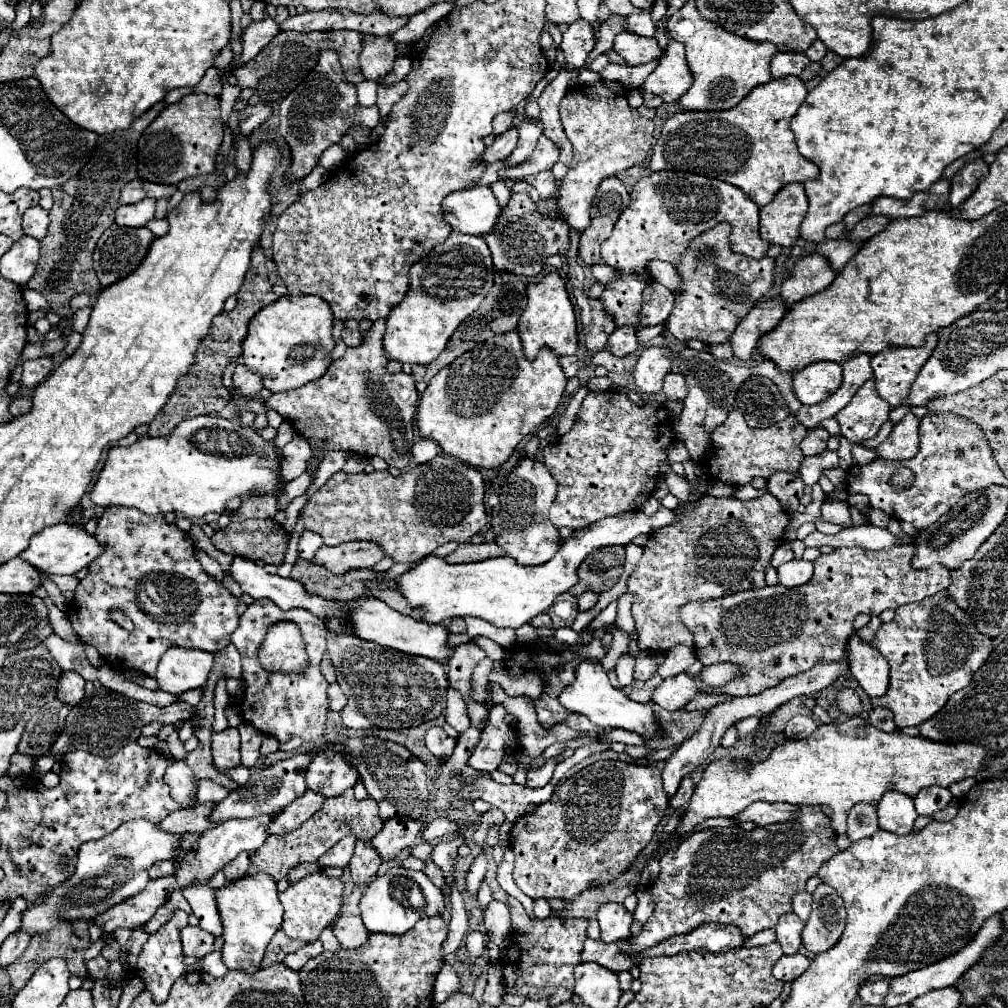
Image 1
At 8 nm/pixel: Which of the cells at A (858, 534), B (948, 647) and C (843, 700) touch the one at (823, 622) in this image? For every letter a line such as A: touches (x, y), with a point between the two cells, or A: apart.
A: touches (869, 548)
B: touches (920, 600)
C: apart

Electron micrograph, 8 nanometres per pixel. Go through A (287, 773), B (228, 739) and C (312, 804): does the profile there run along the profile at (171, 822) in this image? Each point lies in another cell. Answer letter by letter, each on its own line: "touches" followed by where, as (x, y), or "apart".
A: touches (207, 816)
B: apart
C: apart

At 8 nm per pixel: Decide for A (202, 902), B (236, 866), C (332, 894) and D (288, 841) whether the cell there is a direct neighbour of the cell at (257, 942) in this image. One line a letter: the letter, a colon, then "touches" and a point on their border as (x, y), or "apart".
A: touches (219, 913)
B: touches (238, 879)
C: touches (282, 908)
D: touches (263, 873)

